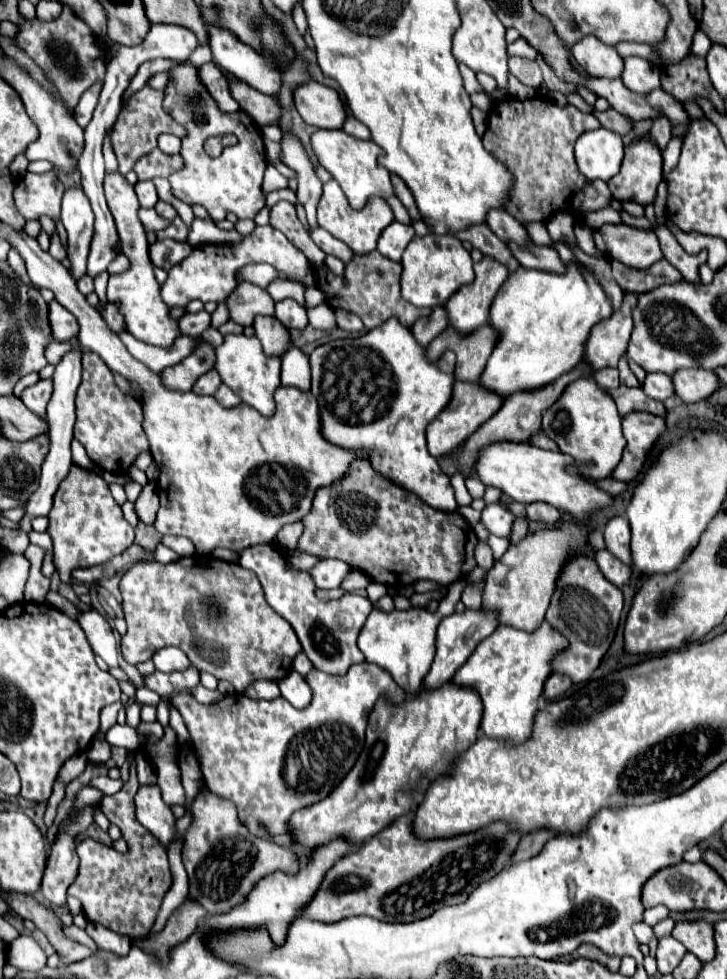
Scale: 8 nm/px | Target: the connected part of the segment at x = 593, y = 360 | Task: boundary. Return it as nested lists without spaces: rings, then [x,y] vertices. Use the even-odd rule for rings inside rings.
[[[623,293],[621,309],[591,329],[585,345],[585,361],[593,371],[617,367],[617,361],[625,355],[633,331],[631,309],[635,309],[635,303],[637,293]]]

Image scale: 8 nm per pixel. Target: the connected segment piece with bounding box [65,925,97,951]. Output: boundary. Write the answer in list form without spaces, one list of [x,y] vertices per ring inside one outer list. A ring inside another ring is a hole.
[[[71,925],[71,927],[65,927],[65,935],[67,935],[67,937],[71,937],[73,941],[81,943],[81,945],[87,945],[91,951],[97,951],[95,941],[87,935],[87,931],[85,931],[85,929],[79,929],[77,925]]]

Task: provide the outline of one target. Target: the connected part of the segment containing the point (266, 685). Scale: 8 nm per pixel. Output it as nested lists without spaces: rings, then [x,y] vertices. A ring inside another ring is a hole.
[[[257,681],[245,691],[245,695],[251,697],[251,699],[277,699],[281,693],[279,693],[277,683],[273,683],[273,681]]]

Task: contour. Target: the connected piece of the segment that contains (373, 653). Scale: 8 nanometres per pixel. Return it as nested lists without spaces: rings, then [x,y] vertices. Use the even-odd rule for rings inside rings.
[[[465,579],[455,583],[455,591],[453,587],[449,587],[449,595],[439,603],[439,609],[435,613],[429,613],[427,609],[407,609],[407,611],[391,611],[391,613],[383,613],[373,609],[363,631],[359,633],[359,649],[363,651],[365,659],[369,663],[375,663],[379,667],[383,667],[385,671],[391,673],[391,677],[395,679],[395,683],[407,693],[407,695],[415,695],[415,691],[419,691],[429,667],[431,667],[431,659],[435,657],[435,631],[437,625],[443,617],[451,615],[455,611],[455,603],[461,597]]]

